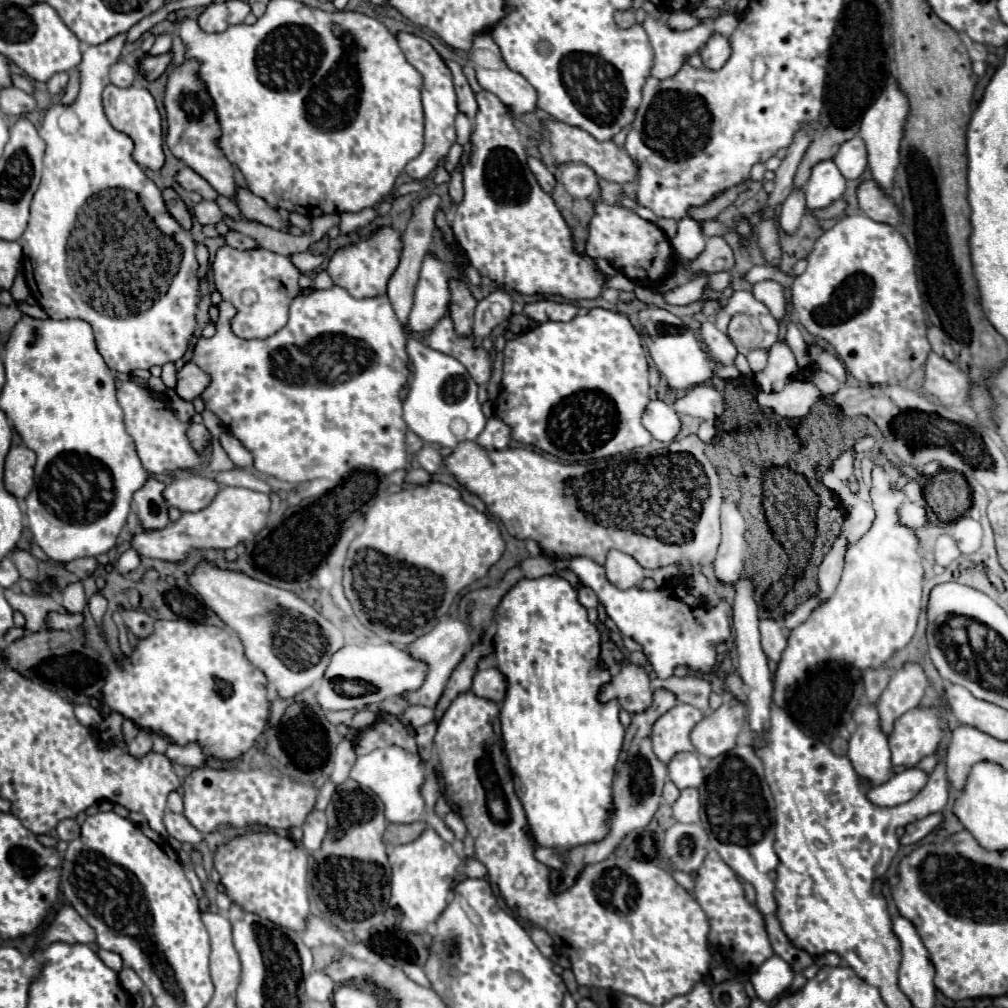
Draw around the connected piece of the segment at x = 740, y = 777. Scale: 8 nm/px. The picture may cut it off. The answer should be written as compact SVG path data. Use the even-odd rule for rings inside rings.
M736 745L732 751L710 759L710 763L704 769L700 799L702 799L702 823L708 833L710 845L718 851L724 863L734 869L738 877L752 883L756 889L758 895L756 905L766 917L766 929L774 953L782 957L792 971L796 973L804 971L808 965L812 965L814 961L812 955L792 945L792 941L786 937L786 933L780 927L780 921L774 915L776 911L774 883L768 877L768 873L774 871L778 865L778 855L772 847L774 845L774 799L764 779L762 763L754 755L754 749L750 745Z

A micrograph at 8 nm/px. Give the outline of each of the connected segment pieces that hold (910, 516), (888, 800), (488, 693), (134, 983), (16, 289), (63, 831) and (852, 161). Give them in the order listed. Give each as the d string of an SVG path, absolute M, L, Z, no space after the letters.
M904 503L900 505L898 509L898 523L908 527L908 529L922 529L930 523L928 519L928 511L924 505L918 505L918 503Z
M906 769L896 773L888 783L870 787L866 797L878 807L896 807L910 801L926 785L926 779L928 773L920 769Z
M496 667L476 671L474 683L472 683L472 693L476 697L490 699L494 703L502 703L504 693L506 693L506 679Z
M124 968L119 973L119 980L122 986L130 994L138 994L141 990L140 978L136 975L136 972L130 968Z
M18 275L18 277L16 277L16 281L14 281L14 285L12 285L12 297L14 297L14 301L24 301L28 295L30 295L28 285L26 285L24 277L22 277L22 275Z
M62 819L56 827L56 833L62 841L74 841L78 839L78 821L76 819Z
M852 137L834 155L834 161L838 161L838 169L846 179L858 179L864 173L866 167L866 147L860 137Z

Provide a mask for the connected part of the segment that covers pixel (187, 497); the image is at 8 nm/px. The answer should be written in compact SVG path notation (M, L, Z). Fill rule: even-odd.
M184 475L180 479L174 479L164 489L164 499L170 507L176 507L182 513L200 511L202 507L208 507L214 495L218 493L218 483L214 479L206 479L200 475Z

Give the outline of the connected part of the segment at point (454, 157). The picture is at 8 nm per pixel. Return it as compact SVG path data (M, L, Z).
M454 143L452 145L452 149L450 149L450 153L446 156L446 170L448 173L452 173L454 171L454 167L458 165L462 157L462 151L464 151L464 147L460 145L460 143Z

